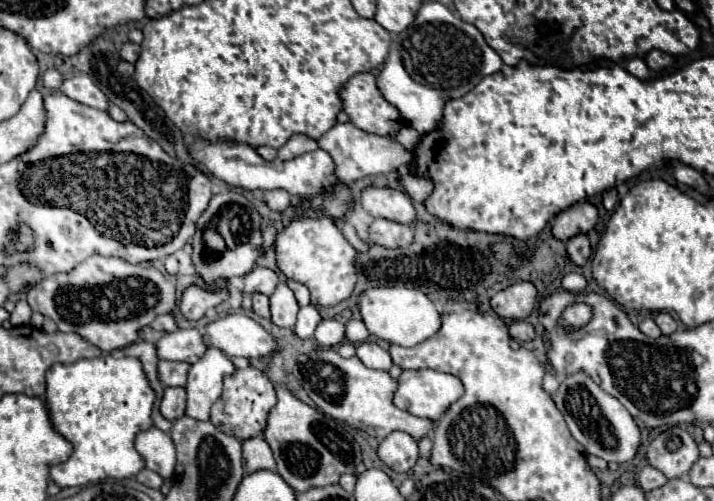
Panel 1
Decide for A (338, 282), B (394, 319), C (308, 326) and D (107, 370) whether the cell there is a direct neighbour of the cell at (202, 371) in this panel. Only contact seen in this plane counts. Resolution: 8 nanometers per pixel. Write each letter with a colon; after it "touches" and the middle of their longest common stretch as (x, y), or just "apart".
A: apart
B: apart
C: apart
D: apart

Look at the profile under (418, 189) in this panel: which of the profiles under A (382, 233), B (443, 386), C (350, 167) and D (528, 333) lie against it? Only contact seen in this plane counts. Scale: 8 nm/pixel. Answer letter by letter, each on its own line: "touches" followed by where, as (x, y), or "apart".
A: apart
B: apart
C: touches (401, 184)
D: apart

